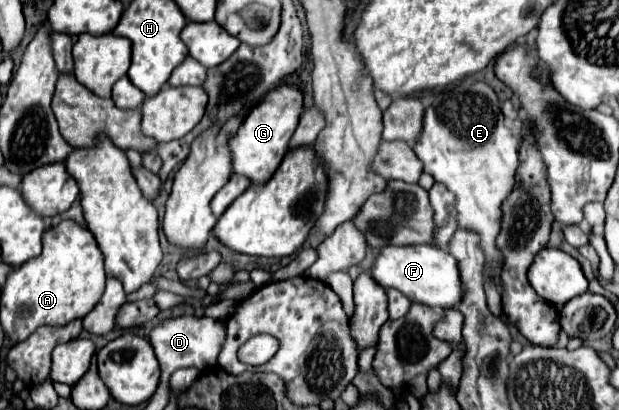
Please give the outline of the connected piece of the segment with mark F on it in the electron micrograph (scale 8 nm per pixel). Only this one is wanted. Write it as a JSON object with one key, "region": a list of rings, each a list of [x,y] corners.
{"region":[[[406,245],[406,247],[384,247],[372,265],[372,277],[384,289],[394,287],[404,293],[410,301],[424,303],[430,307],[446,309],[454,307],[462,297],[462,285],[458,275],[458,263],[448,251],[434,245]]]}

